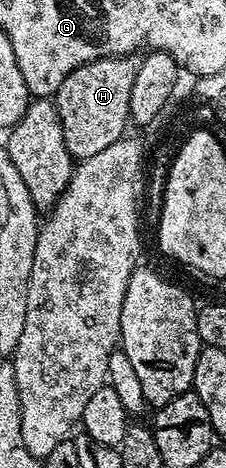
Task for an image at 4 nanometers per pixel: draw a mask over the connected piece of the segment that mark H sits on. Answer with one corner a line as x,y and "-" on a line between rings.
134,55
106,56
77,66
77,70
70,72
65,82
61,82
61,86
55,91
53,103
59,115
63,141
76,161
93,158
93,154
101,154
101,150
113,146
113,142
124,139
126,132
123,131
129,128
129,93
133,90
138,69
139,60

